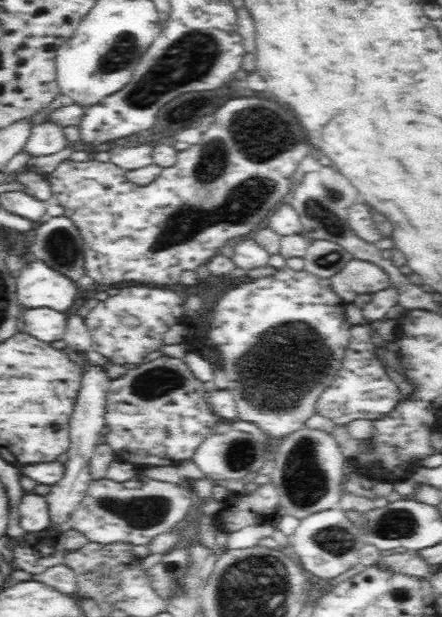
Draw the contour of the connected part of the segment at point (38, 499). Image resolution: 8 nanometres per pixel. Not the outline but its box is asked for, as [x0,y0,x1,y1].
[17,493,52,532]

